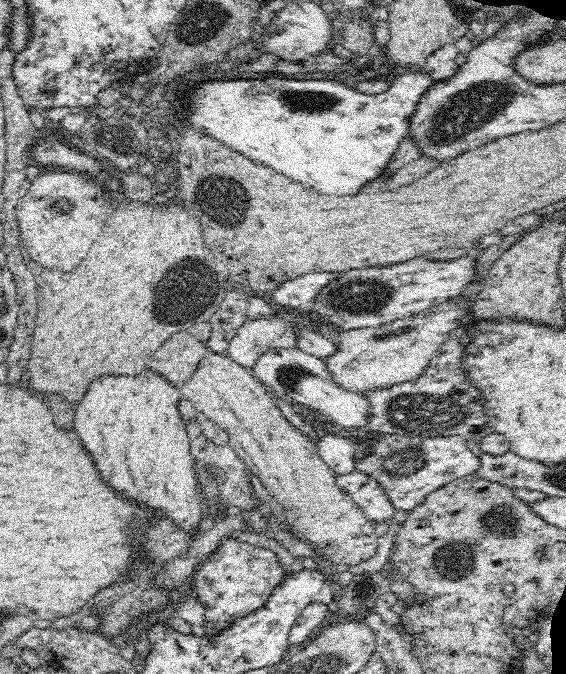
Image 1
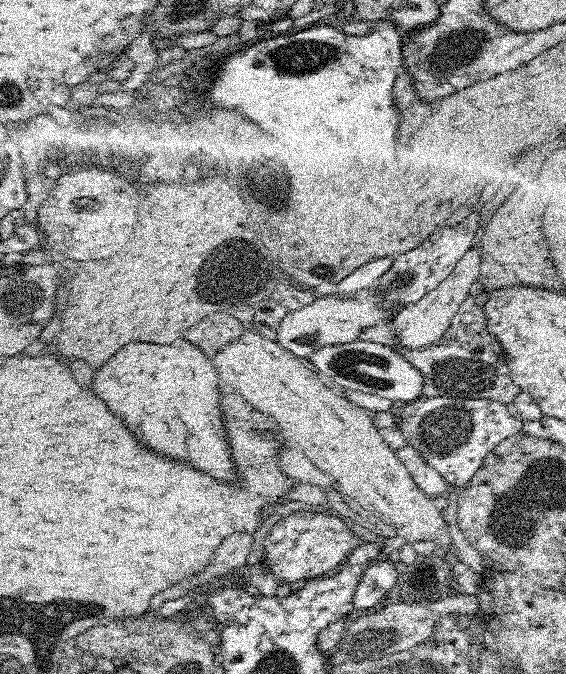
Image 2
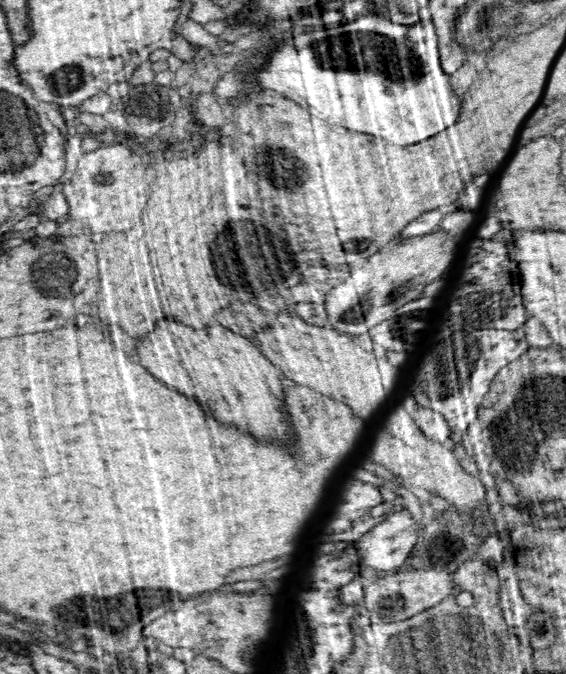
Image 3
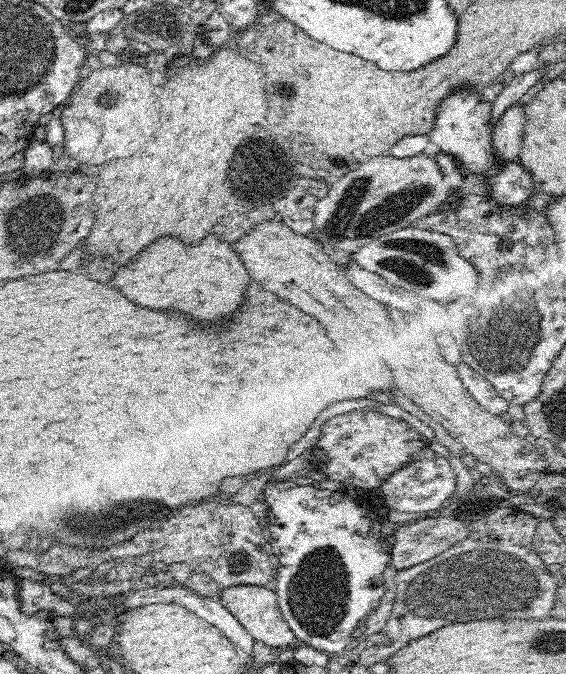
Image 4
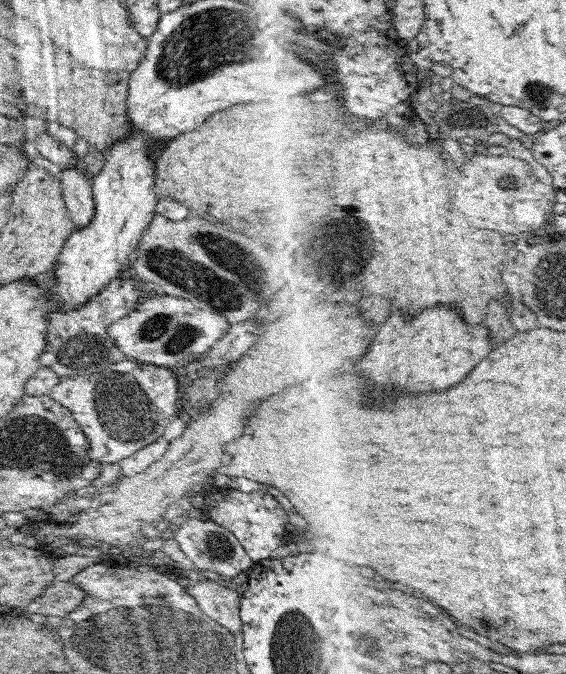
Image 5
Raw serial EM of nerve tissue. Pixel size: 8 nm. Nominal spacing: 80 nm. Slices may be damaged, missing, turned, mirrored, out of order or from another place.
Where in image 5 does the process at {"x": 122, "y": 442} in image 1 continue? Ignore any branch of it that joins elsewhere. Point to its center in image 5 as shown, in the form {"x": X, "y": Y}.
{"x": 434, "y": 348}

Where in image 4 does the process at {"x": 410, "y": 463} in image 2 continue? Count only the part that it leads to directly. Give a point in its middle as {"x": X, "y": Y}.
{"x": 481, "y": 390}

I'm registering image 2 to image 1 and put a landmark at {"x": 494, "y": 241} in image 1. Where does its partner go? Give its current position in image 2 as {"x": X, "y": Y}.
{"x": 484, "y": 199}

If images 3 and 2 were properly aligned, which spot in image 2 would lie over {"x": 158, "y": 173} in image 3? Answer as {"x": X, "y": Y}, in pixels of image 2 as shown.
{"x": 152, "y": 195}

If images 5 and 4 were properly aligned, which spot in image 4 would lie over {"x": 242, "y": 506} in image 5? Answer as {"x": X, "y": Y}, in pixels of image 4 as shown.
{"x": 382, "y": 434}

